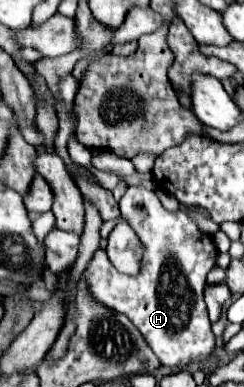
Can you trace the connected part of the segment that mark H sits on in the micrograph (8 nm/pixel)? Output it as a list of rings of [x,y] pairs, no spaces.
[[[128,187],[120,199],[120,209],[122,217],[136,229],[144,245],[140,273],[118,273],[112,269],[106,251],[98,249],[84,271],[88,295],[98,305],[124,313],[162,365],[186,367],[188,363],[206,363],[214,349],[214,333],[204,303],[206,275],[216,265],[218,257],[212,235],[200,231],[198,223],[188,213],[168,211],[158,195],[144,187]]]

